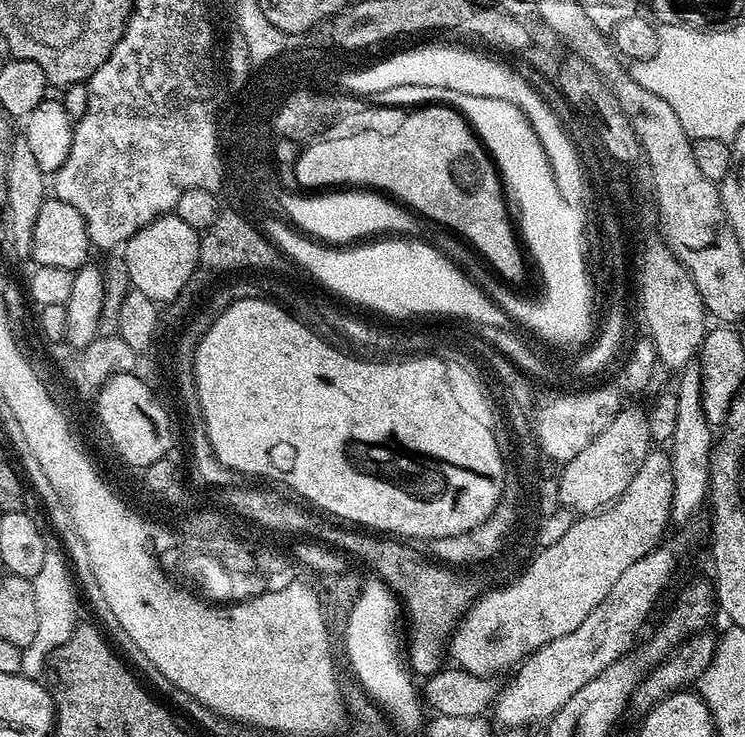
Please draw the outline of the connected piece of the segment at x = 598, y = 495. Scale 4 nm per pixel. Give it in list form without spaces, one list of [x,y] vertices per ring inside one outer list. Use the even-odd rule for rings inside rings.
[[[646,406],[621,407],[617,416],[595,439],[589,441],[574,458],[565,461],[558,474],[559,500],[565,509],[580,516],[599,512],[625,492],[652,451],[648,415]]]

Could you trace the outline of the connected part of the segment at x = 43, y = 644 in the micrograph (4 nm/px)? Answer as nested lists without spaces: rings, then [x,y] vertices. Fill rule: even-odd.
[[[56,548],[49,549],[42,567],[38,570],[33,580],[35,601],[38,615],[38,631],[30,645],[21,649],[22,674],[32,679],[39,679],[46,670],[51,654],[63,642],[68,642],[73,636],[73,631],[79,623],[78,617],[78,588],[70,569],[67,557]]]

